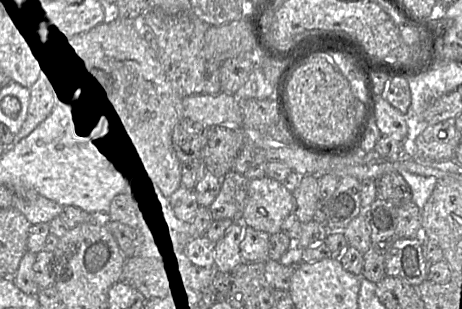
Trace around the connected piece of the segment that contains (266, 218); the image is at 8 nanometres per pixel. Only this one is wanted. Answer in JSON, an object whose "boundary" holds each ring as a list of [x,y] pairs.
{"boundary":[[[265,176],[250,179],[242,220],[247,227],[275,234],[295,211],[295,199],[283,182]]]}

